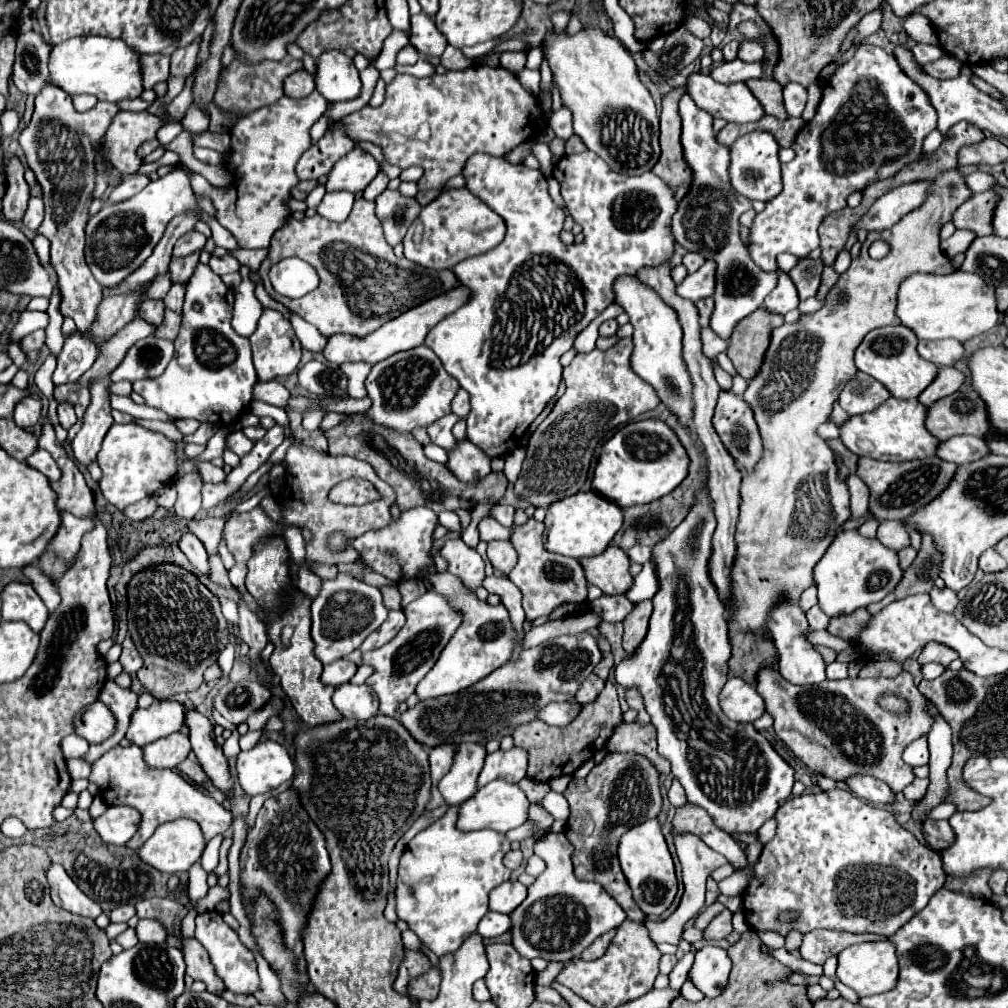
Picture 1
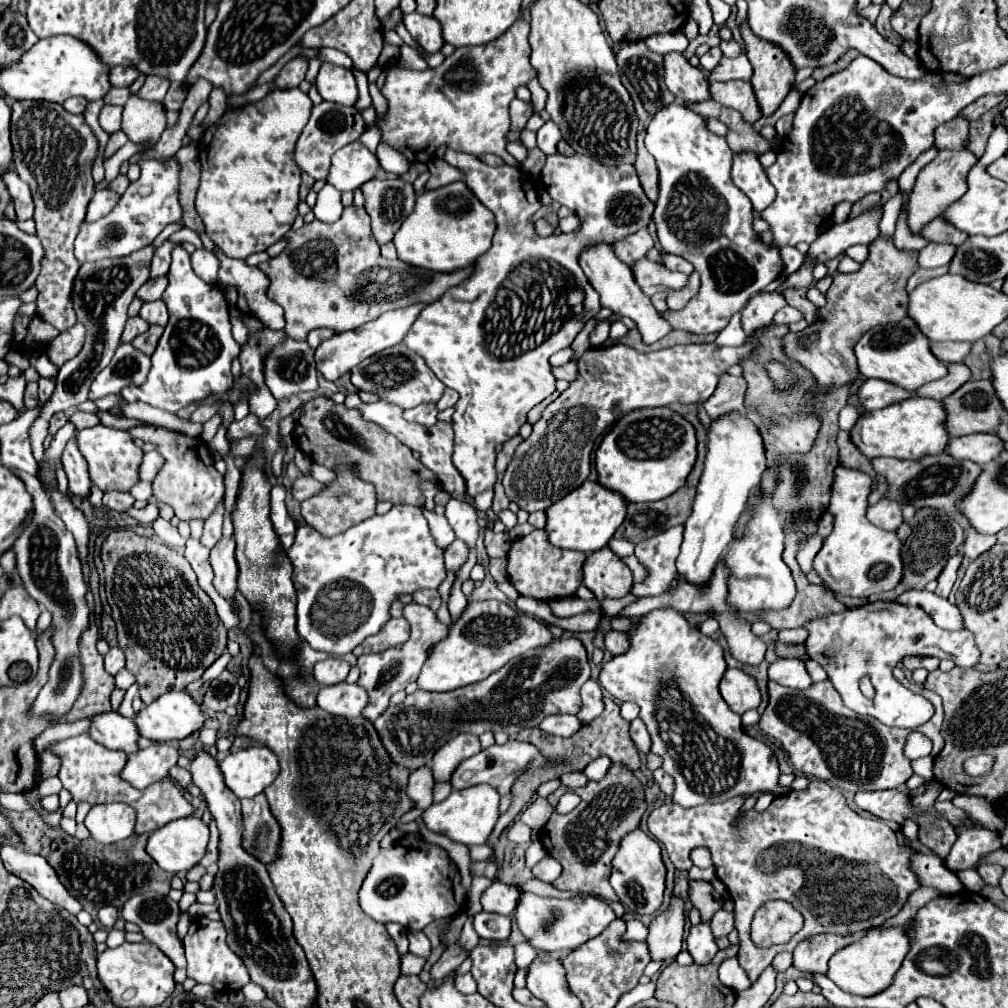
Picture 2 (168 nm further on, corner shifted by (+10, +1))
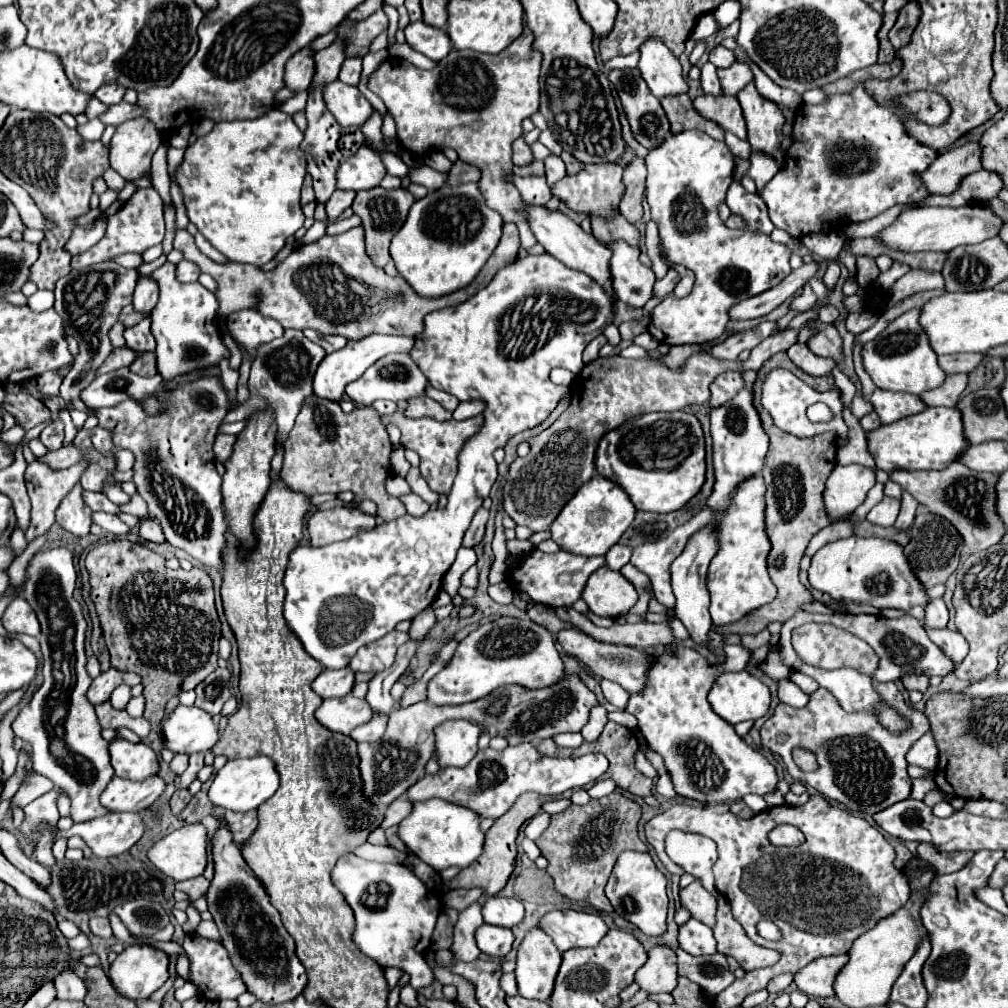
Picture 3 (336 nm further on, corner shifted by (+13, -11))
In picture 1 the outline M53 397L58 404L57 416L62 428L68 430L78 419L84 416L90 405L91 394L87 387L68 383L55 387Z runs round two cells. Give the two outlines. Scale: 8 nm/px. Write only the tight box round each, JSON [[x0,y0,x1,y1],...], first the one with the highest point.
[[53,383,91,419],[57,403,79,430]]

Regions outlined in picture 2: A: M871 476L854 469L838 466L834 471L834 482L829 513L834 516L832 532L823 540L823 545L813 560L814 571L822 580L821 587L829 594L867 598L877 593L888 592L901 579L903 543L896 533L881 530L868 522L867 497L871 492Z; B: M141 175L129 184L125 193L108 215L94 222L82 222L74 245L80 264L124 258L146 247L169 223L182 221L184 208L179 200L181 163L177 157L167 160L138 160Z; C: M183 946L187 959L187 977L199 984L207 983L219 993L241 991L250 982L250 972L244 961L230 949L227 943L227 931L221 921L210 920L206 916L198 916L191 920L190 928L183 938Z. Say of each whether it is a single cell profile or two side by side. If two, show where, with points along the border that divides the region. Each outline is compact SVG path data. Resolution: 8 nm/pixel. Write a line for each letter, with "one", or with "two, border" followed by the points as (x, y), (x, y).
A: one
B: one
C: one

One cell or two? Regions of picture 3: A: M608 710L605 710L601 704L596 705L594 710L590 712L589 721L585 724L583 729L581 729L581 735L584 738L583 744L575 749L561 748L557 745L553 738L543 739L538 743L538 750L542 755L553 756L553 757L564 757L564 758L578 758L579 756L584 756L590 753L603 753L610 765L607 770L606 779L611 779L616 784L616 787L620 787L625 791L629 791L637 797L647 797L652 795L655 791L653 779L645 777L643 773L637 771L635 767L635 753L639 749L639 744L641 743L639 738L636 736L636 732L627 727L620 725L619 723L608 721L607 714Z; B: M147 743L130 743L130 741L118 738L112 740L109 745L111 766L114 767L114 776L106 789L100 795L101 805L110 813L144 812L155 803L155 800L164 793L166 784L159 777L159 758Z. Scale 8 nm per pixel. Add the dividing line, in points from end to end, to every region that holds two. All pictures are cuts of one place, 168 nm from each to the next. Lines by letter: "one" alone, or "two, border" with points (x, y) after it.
A: two, border (608, 721), (597, 738), (593, 741), (584, 742)
B: two, border (157, 774), (153, 774), (140, 781), (114, 776)

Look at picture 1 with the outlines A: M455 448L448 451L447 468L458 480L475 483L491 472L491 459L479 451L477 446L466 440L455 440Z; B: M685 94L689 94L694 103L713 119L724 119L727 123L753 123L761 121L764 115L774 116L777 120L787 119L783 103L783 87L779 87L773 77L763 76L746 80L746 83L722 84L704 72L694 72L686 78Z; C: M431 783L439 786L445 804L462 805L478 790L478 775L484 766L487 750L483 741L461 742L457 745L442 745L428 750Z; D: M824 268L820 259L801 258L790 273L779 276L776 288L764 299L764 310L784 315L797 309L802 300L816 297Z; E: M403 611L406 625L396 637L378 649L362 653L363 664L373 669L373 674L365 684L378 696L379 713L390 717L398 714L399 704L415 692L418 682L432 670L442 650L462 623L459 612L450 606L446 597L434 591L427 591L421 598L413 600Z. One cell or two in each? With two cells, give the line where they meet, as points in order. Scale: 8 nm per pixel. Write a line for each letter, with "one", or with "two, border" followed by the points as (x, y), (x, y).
A: one
B: two, border (746, 83), (745, 86), (757, 100), (765, 114)
C: two, border (456, 745), (451, 765), (440, 778), (438, 785)
D: two, border (789, 273), (788, 275), (797, 291), (797, 296), (801, 300)
E: one

